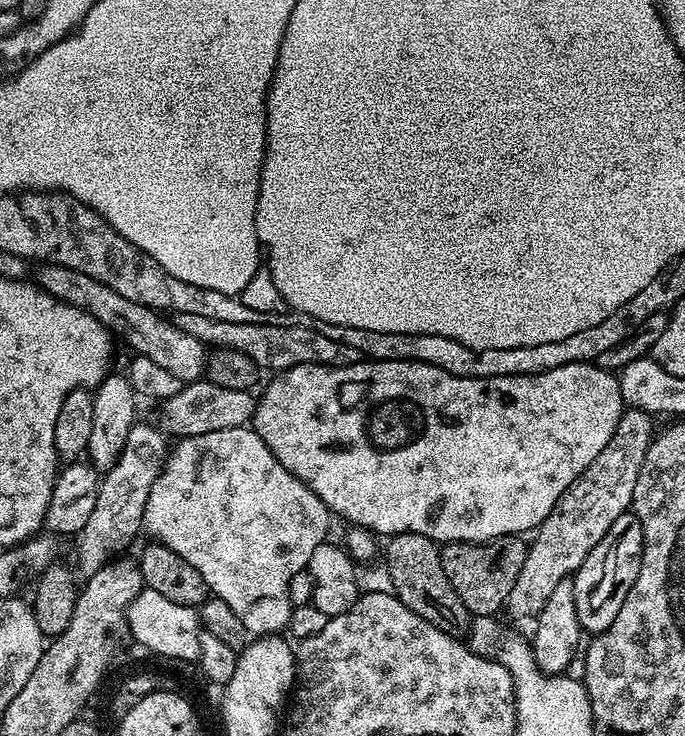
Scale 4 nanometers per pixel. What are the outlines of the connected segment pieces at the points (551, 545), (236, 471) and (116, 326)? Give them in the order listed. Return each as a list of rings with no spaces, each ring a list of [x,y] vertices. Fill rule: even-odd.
[[[625,407],[614,434],[610,434],[610,442],[602,446],[602,454],[598,454],[598,458],[594,458],[594,462],[590,462],[590,466],[586,466],[586,470],[582,470],[578,478],[574,478],[574,482],[564,491],[554,510],[550,510],[548,517],[535,528],[531,537],[532,544],[530,540],[524,552],[524,565],[506,601],[506,612],[508,608],[514,619],[531,621],[536,618],[558,584],[563,579],[575,576],[582,562],[586,562],[586,554],[590,554],[590,550],[594,550],[594,546],[602,542],[606,530],[610,530],[610,526],[614,526],[614,521],[622,518],[622,514],[631,509],[634,485],[638,482],[638,473],[642,471],[642,462],[646,462],[646,450],[650,450],[652,445],[652,422],[652,414],[643,412],[642,409]]]
[[[251,427],[227,428],[226,430],[214,430],[210,434],[186,436],[177,444],[180,445],[177,448],[175,445],[169,451],[168,459],[164,461],[164,469],[161,470],[160,476],[150,490],[150,498],[146,502],[144,511],[143,531],[149,532],[152,535],[149,537],[153,541],[165,544],[170,550],[174,550],[174,554],[186,558],[186,562],[190,562],[190,566],[194,566],[194,570],[198,570],[198,574],[202,574],[209,593],[215,599],[226,602],[226,606],[230,606],[230,610],[234,610],[234,614],[238,614],[238,622],[242,622],[245,633],[256,638],[283,633],[288,627],[288,619],[293,610],[288,597],[290,578],[294,578],[294,574],[305,571],[311,554],[318,549],[320,544],[329,539],[330,513],[328,507],[322,502],[322,498],[318,498],[318,494],[314,494],[314,490],[310,490],[297,476],[290,474],[290,470],[286,470],[286,466],[282,466],[282,462],[278,462],[278,458],[274,458],[270,446],[266,446],[266,442],[262,442],[260,435]]]
[[[47,265],[44,271],[46,272],[40,273],[36,278],[39,287],[64,303],[91,313],[110,332],[118,336],[121,334],[137,355],[150,358],[184,384],[192,383],[205,375],[209,354],[207,345],[200,342],[198,338],[183,333],[169,319],[160,317],[163,315],[155,309],[123,298],[122,294],[90,278],[84,272],[56,265]]]

